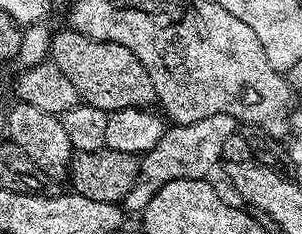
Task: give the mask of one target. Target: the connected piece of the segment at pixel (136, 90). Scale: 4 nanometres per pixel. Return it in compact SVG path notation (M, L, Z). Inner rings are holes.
M67 27L53 34L48 57L76 83L78 96L85 104L100 107L106 113L128 107L149 109L158 101L152 75L138 56L120 43L97 41Z

